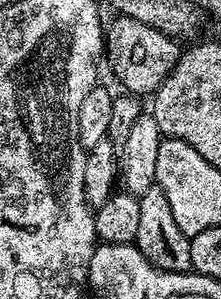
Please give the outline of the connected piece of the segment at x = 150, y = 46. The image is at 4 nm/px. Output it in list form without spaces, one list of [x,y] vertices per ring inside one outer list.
[[[117,16],[116,25],[106,29],[106,57],[112,60],[112,69],[120,76],[123,87],[129,94],[151,95],[168,78],[180,58],[182,49],[173,38],[160,30],[147,26],[130,17]]]

